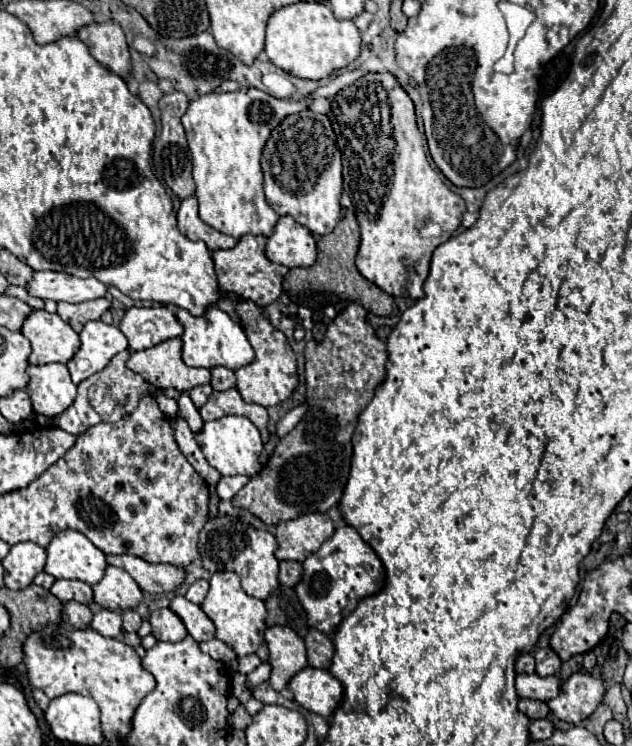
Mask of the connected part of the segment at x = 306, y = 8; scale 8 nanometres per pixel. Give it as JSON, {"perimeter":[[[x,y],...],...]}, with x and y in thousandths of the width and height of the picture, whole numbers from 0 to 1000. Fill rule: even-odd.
{"perimeter":[[[475,1],[446,9],[424,25],[418,68],[437,90],[468,103],[516,106],[570,74],[570,42],[560,28],[535,28],[516,7]]]}

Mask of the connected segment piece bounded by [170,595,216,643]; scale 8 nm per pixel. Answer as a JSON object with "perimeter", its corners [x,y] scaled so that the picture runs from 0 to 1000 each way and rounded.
{"perimeter":[[[278,798],[278,800],[269,806],[269,816],[291,832],[297,849],[301,849],[313,862],[323,862],[323,859],[339,857],[342,840],[339,840],[339,835],[329,830],[329,824],[316,816],[316,811],[301,808],[301,806],[297,806],[294,800],[288,800],[288,798]]]}

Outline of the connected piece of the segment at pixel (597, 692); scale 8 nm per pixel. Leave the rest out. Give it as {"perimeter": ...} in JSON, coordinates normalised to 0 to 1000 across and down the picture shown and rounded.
{"perimeter":[[[908,902],[889,916],[880,937],[864,940],[867,950],[889,966],[915,972],[921,964],[934,961],[949,945],[956,932],[956,918],[937,902]]]}

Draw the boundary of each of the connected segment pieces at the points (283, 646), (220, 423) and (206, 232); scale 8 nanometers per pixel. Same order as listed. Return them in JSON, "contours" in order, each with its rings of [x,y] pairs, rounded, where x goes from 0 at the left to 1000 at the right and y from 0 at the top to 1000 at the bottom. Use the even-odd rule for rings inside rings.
{"contours":[[[[427,840],[418,846],[418,857],[427,870],[430,891],[424,916],[434,921],[434,926],[446,926],[456,921],[459,910],[487,891],[481,857],[459,840]]],[[[351,559],[342,564],[323,567],[320,580],[310,583],[329,621],[348,634],[348,637],[392,637],[405,639],[415,629],[408,610],[418,602],[411,578],[399,570],[396,562],[389,559]]],[[[307,261],[294,264],[282,280],[282,307],[304,323],[323,323],[332,336],[367,334],[373,328],[370,318],[342,310],[313,291],[313,269]]]]}

